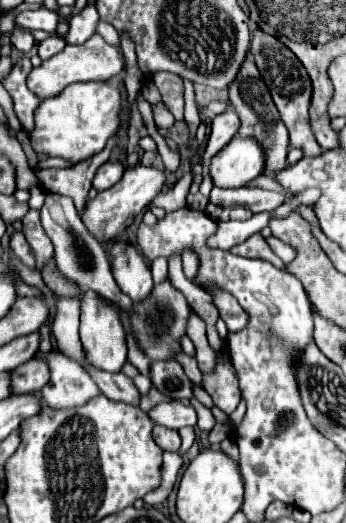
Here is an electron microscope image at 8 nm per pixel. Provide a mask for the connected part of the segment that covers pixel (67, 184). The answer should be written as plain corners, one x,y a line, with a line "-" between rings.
109,140
107,146
99,154
95,154
95,156
83,160
83,162
77,162
71,168
65,168
65,170
47,168
47,170
33,170
33,172
35,172
39,184
45,192
71,196
77,212
83,212
83,208
87,204
91,180
93,180
97,168
111,158
113,148
115,148
115,140

